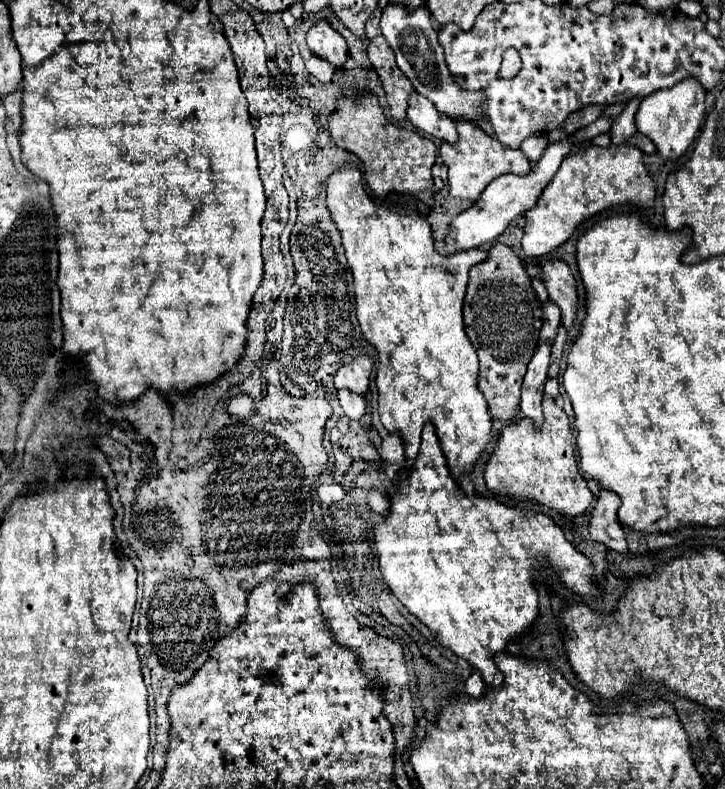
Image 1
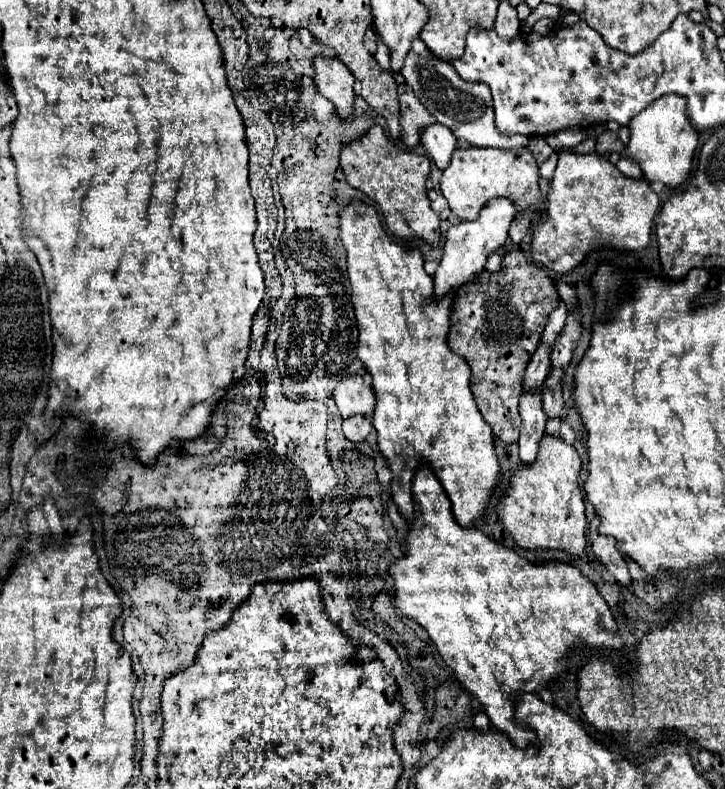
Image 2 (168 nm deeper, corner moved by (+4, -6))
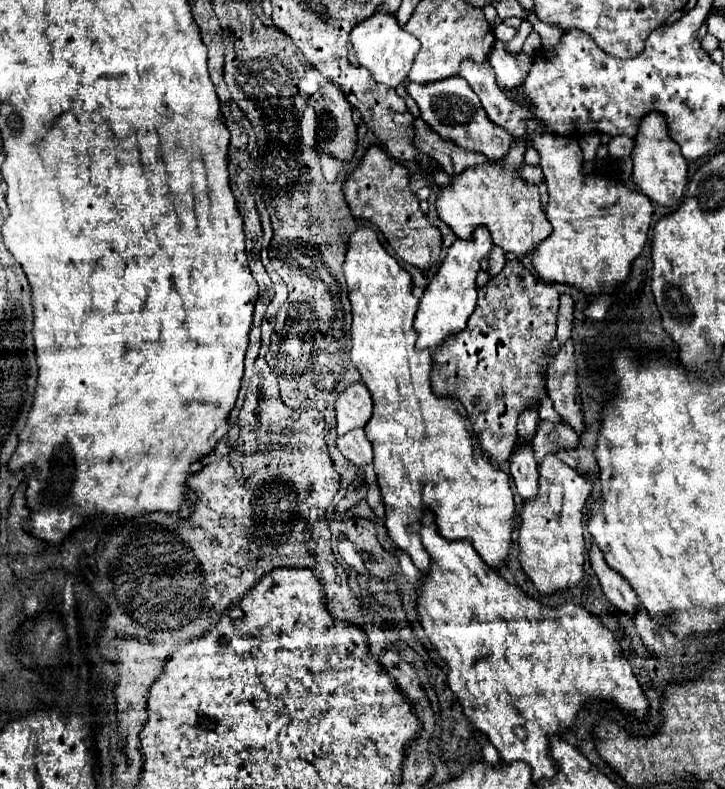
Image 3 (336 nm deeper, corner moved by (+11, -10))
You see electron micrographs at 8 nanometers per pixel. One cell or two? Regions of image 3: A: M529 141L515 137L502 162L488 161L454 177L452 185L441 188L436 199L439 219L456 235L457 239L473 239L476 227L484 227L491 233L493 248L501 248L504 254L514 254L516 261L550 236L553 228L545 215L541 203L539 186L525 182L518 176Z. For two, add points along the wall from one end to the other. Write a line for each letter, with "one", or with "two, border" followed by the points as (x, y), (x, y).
A: one

